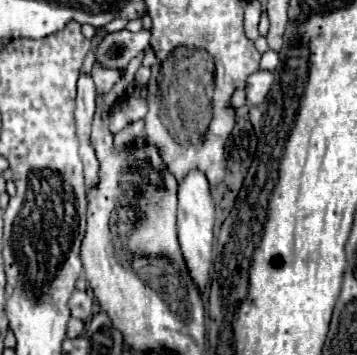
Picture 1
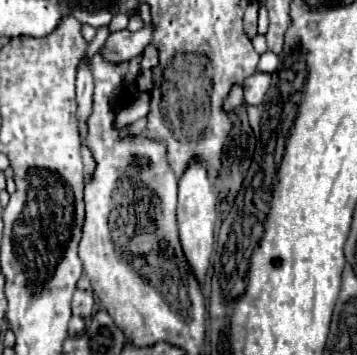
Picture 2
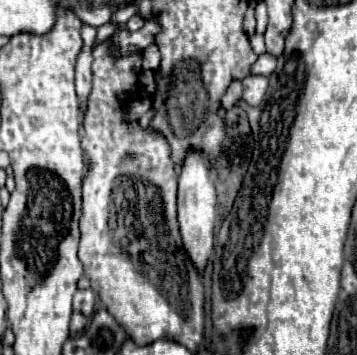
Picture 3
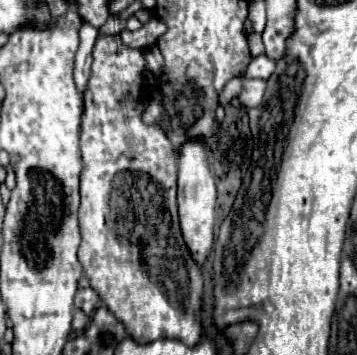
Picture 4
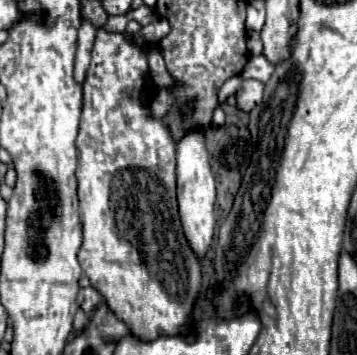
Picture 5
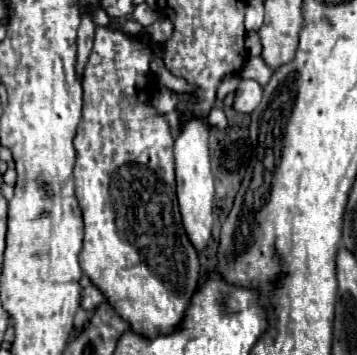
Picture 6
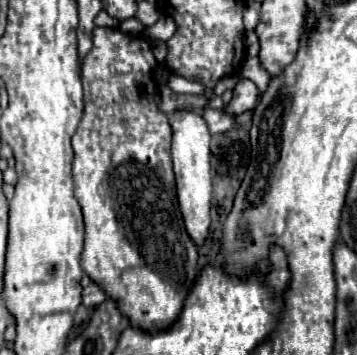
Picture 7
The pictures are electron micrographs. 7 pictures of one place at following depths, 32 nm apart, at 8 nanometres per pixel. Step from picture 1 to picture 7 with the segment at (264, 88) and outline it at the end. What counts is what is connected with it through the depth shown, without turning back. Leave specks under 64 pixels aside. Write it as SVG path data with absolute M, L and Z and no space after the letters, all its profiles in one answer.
M240 80L238 86L234 88L234 98L232 102L224 108L230 114L242 114L246 110L252 110L260 100L260 90L252 80Z

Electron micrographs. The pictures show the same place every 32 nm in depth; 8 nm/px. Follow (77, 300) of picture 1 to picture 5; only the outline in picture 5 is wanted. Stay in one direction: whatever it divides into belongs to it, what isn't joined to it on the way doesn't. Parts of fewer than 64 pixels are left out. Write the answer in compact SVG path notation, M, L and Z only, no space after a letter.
M92 286L82 288L82 290L78 292L78 304L80 304L80 308L82 308L86 314L92 314L94 308L100 304L100 300L102 300L102 296L100 296Z

